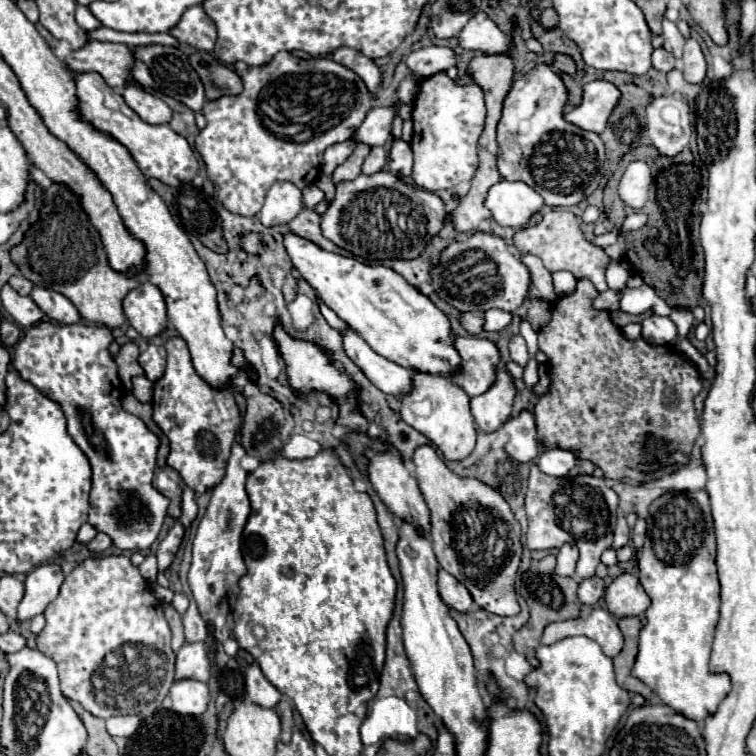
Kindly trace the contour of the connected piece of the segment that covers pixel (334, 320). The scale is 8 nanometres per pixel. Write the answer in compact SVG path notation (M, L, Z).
M319 301L319 309L321 309L323 317L327 319L327 323L329 323L333 329L337 329L339 333L347 331L347 323L345 323L343 319L339 319L339 317L337 317L337 315L335 315L335 313L333 313L333 311L331 311L331 309L325 305L325 303L321 303L321 301Z

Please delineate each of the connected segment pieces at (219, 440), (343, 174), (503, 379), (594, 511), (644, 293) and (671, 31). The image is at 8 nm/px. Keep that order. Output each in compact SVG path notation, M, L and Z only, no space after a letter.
M173 337L165 343L167 349L167 367L161 379L155 381L153 387L153 421L159 425L159 429L167 435L169 439L169 455L167 455L167 465L173 467L183 483L191 487L195 493L205 493L215 489L225 475L225 465L229 459L229 451L235 439L235 433L239 429L239 409L233 399L233 391L229 387L211 387L205 379L199 377L195 367L191 365L191 355L187 349L187 343L181 337Z
M357 145L355 151L347 157L347 161L335 169L335 173L333 173L333 177L331 177L333 183L337 185L337 183L341 183L341 181L351 181L351 179L355 179L355 177L361 173L361 163L363 163L363 159L367 157L367 153L369 153L369 147L367 147L367 145Z
M505 365L497 369L497 381L493 387L477 397L471 397L471 413L479 431L493 433L497 431L507 419L511 419L515 401L515 385L513 377L507 375Z
M531 465L529 473L529 491L525 495L525 511L529 519L527 527L527 547L529 549L551 549L565 543L573 543L579 549L577 579L587 579L595 575L601 553L611 549L613 529L609 515L617 513L617 493L607 487L605 479L593 475L577 477L551 477L539 471L537 465Z
M641 285L637 289L631 289L631 287L621 289L619 309L631 315L641 315L645 311L653 311L657 315L671 313L671 307L655 293L653 287L647 287L647 285Z
M663 19L663 37L665 37L663 47L665 47L669 53L673 53L677 59L681 59L681 55L683 55L683 45L685 45L687 39L679 33L677 25L675 25L673 21L669 21L669 19Z

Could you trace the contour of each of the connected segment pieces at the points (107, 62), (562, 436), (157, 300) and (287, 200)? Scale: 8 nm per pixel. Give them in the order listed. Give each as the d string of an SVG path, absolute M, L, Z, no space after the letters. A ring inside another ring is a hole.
M89 41L85 47L65 57L71 71L97 71L109 87L123 87L131 81L135 51L125 43Z
M581 279L577 283L577 289L571 293L571 295L565 295L565 297L559 297L553 307L551 307L551 321L539 331L539 349L547 355L547 367L549 367L549 377L553 375L553 383L549 387L549 393L539 397L535 409L533 409L533 415L535 415L535 423L537 423L537 437L539 441L547 447L547 449L567 449L567 451L573 451L579 459L589 459L591 463L595 463L597 467L603 469L605 477L611 477L611 479L623 479L623 477L633 477L637 471L639 473L673 473L677 471L681 465L685 465L689 461L689 453L691 453L691 447L693 447L693 441L697 439L699 431L701 431L701 425L697 421L697 413L695 413L695 407L693 407L693 397L701 391L703 383L701 383L701 375L699 371L687 361L683 359L675 349L667 349L667 347L653 347L649 345L647 341L643 339L637 339L637 341L629 341L625 339L625 347L623 347L623 335L619 331L619 327L615 327L609 319L609 313L607 311L595 311L591 307L593 299L597 297L597 289L593 287L593 283L589 279Z
M143 281L139 287L131 289L123 299L123 311L131 327L143 337L159 335L167 325L167 307L161 291Z
M287 181L273 183L265 195L265 205L259 211L259 221L265 227L277 227L289 223L303 209L301 191Z

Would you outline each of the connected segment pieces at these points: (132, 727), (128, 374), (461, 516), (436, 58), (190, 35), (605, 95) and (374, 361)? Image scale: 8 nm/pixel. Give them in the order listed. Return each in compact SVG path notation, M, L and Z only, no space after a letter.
M125 715L125 717L109 717L105 721L107 731L111 737L131 737L137 733L141 719L133 717L133 715Z
M133 341L121 345L119 353L115 355L115 363L117 363L119 377L121 377L123 385L131 385L131 377L143 375L143 369L137 359L139 359L139 347Z
M429 445L417 447L413 463L419 489L431 509L431 539L439 565L469 589L481 609L501 617L517 615L515 577L521 563L521 529L507 501L497 489L473 477L457 477Z
M429 45L429 47L421 47L413 53L409 53L405 63L411 71L409 77L419 79L419 77L431 77L443 69L449 69L451 65L457 65L459 59L461 59L461 55L449 47Z
M201 5L189 7L181 17L181 21L169 33L177 37L181 43L193 45L203 51L213 51L217 41L215 23L209 19L209 15L203 11Z
M603 79L591 81L583 85L583 103L567 113L565 119L585 131L599 135L605 131L607 119L615 109L615 103L619 103L619 95L621 91L613 83Z
M347 331L343 335L343 347L347 357L365 373L365 377L383 393L393 397L403 397L411 393L413 373L397 363L387 361L377 355L355 331Z

